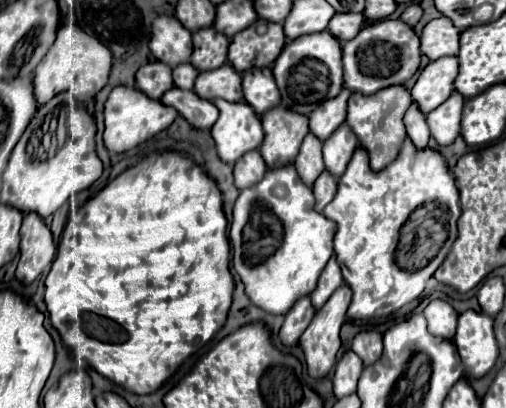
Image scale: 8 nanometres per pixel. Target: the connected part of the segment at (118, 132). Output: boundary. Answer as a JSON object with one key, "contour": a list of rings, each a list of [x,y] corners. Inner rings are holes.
{"contour":[[[118,85],[108,95],[106,109],[104,109],[104,117],[106,117],[104,145],[110,153],[122,153],[126,149],[132,149],[138,143],[142,143],[148,137],[162,131],[164,127],[168,127],[176,119],[176,115],[178,115],[176,109],[170,109],[168,105],[162,105],[160,101],[154,101],[152,97],[146,97],[146,93],[138,91],[136,87]]]}

